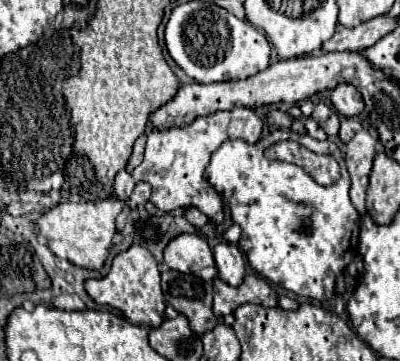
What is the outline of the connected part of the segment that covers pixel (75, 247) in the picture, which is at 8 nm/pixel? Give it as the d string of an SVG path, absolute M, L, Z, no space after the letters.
M146 182L136 184L128 200L108 198L102 202L64 202L38 218L38 230L48 238L48 248L62 260L88 270L100 270L110 254L112 236L116 234L116 216L128 206L138 208L150 198L150 186Z

